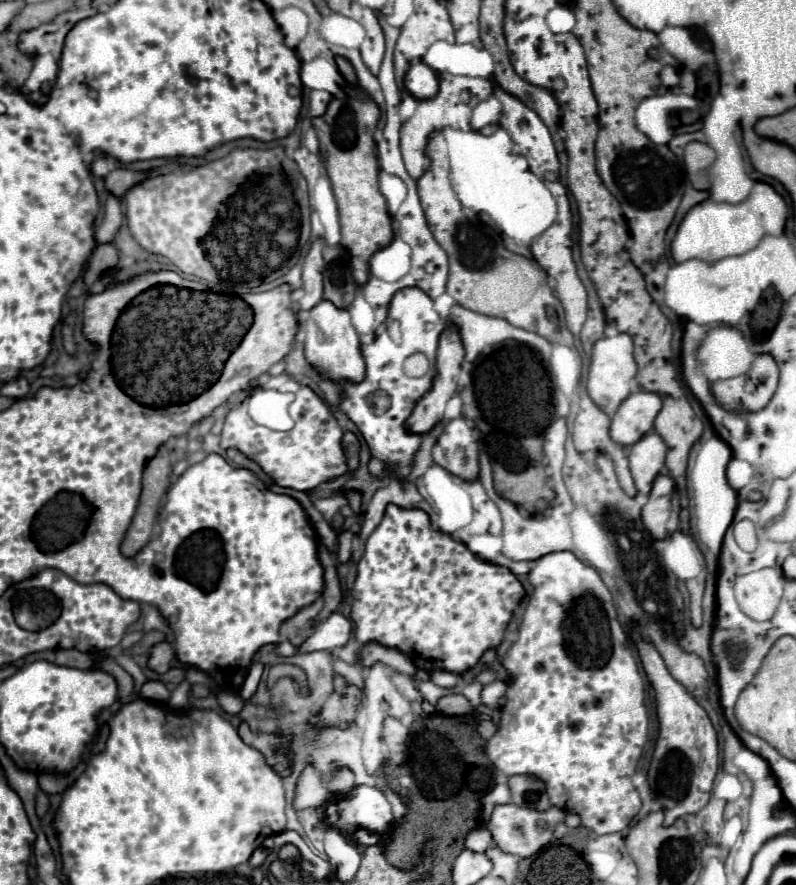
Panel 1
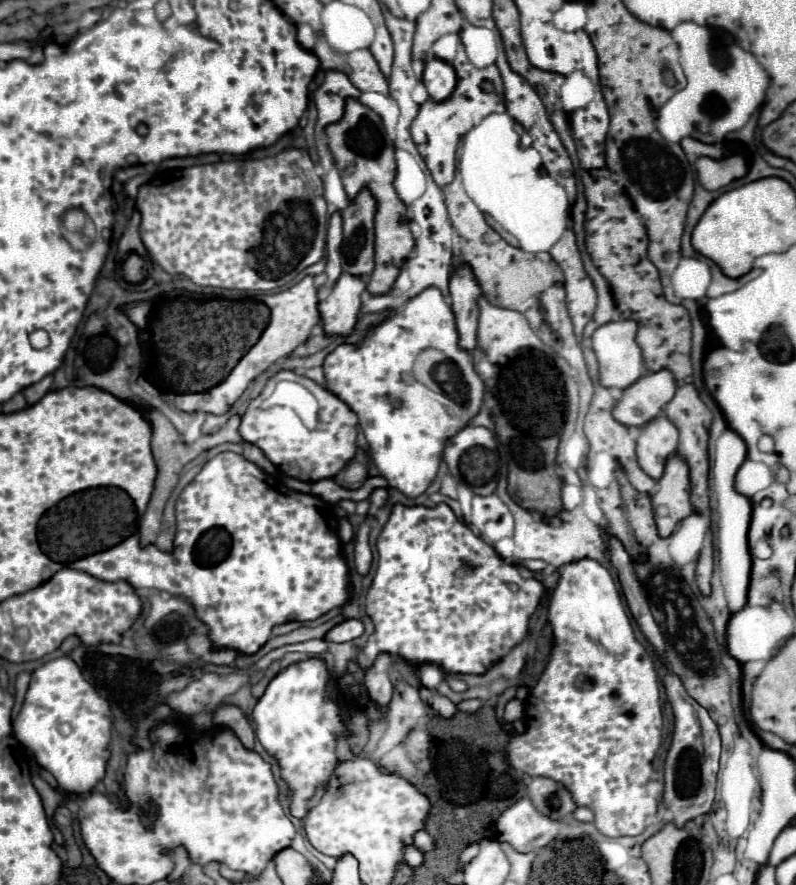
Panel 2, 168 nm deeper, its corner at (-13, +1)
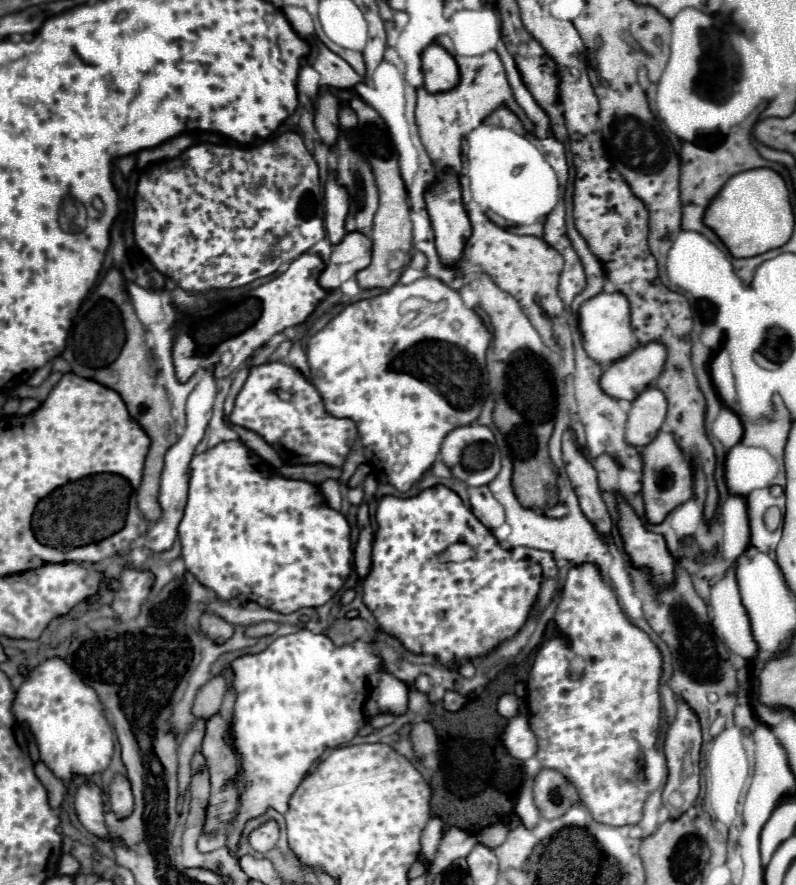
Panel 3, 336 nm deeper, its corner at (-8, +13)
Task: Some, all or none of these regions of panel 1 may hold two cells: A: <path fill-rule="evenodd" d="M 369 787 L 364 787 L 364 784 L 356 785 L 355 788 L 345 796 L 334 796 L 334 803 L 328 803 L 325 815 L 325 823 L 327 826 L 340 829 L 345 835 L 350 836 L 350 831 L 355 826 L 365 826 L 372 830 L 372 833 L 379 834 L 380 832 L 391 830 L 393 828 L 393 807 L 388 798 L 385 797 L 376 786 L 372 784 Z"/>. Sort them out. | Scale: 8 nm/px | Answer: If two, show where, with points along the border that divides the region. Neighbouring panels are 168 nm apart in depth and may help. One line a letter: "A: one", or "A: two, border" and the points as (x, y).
A: one

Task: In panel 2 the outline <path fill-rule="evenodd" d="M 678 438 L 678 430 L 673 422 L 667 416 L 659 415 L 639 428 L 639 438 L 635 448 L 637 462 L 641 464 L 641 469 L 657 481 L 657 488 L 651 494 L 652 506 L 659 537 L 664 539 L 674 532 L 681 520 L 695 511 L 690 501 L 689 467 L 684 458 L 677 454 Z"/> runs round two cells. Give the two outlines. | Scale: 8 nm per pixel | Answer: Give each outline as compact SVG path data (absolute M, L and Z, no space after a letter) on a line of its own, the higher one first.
M659 415L639 428L637 462L649 476L658 481L665 467L666 457L677 454L678 430L665 415Z
M682 456L666 457L665 467L652 496L654 520L660 538L668 538L677 524L695 511L690 501L689 467Z

